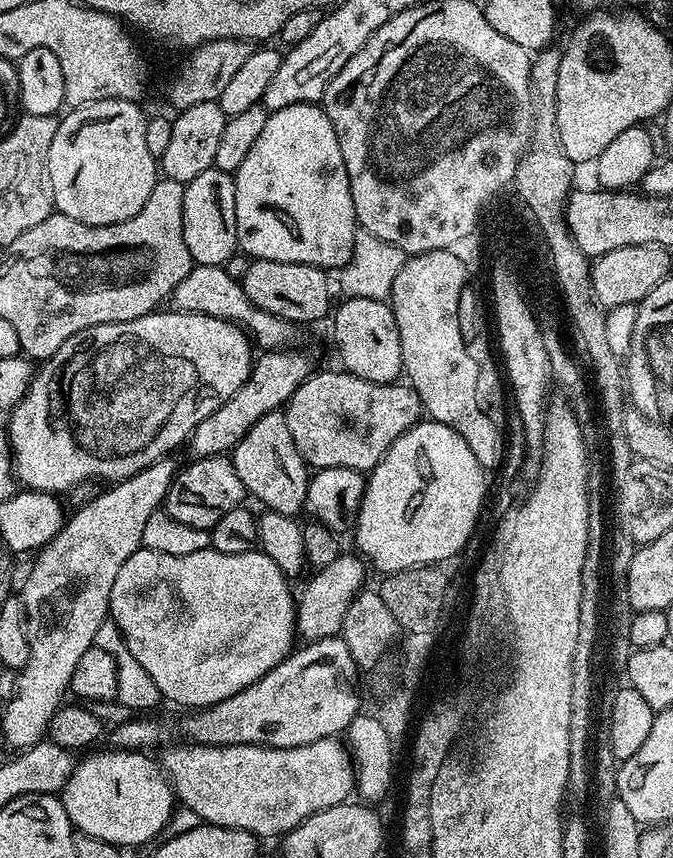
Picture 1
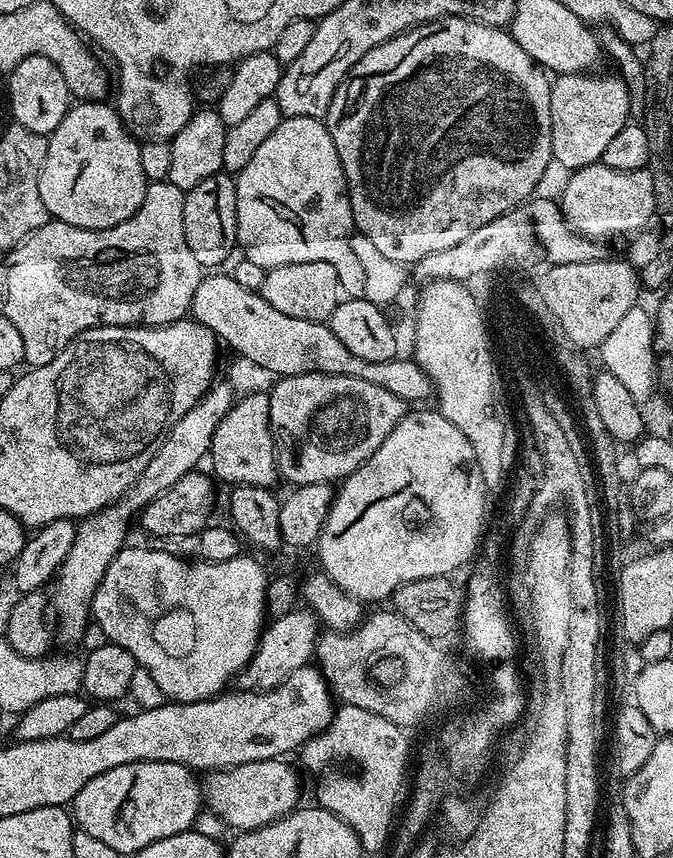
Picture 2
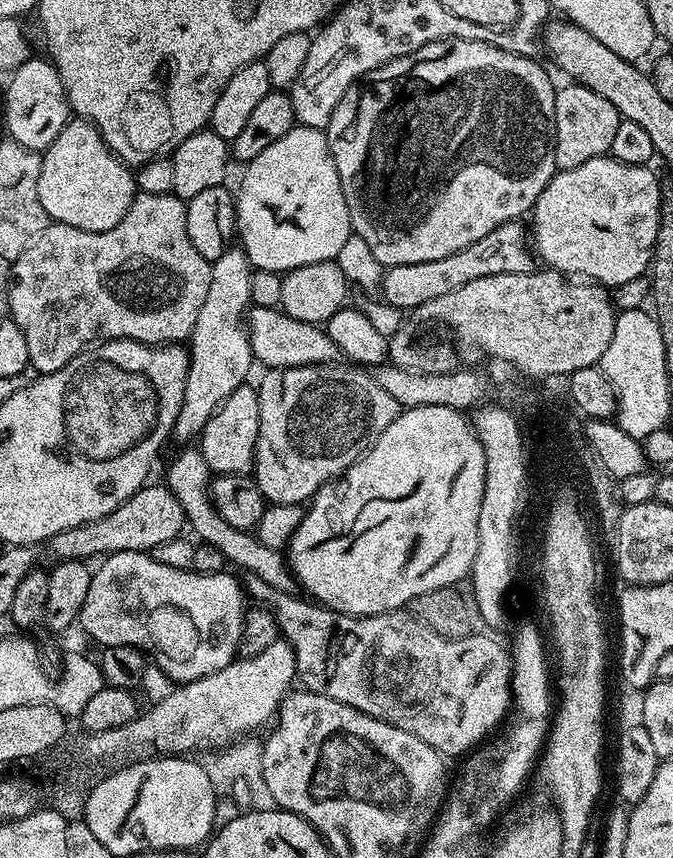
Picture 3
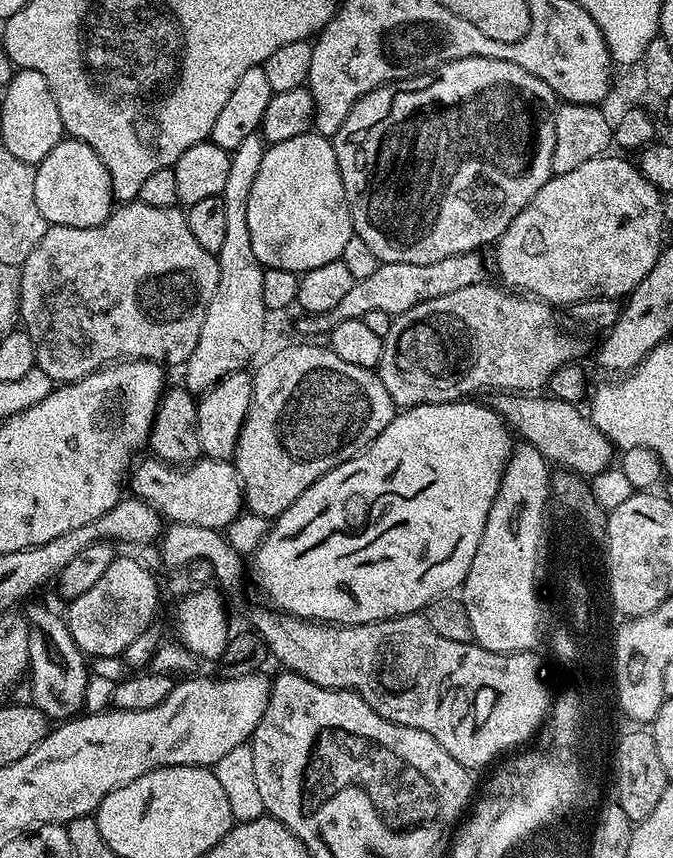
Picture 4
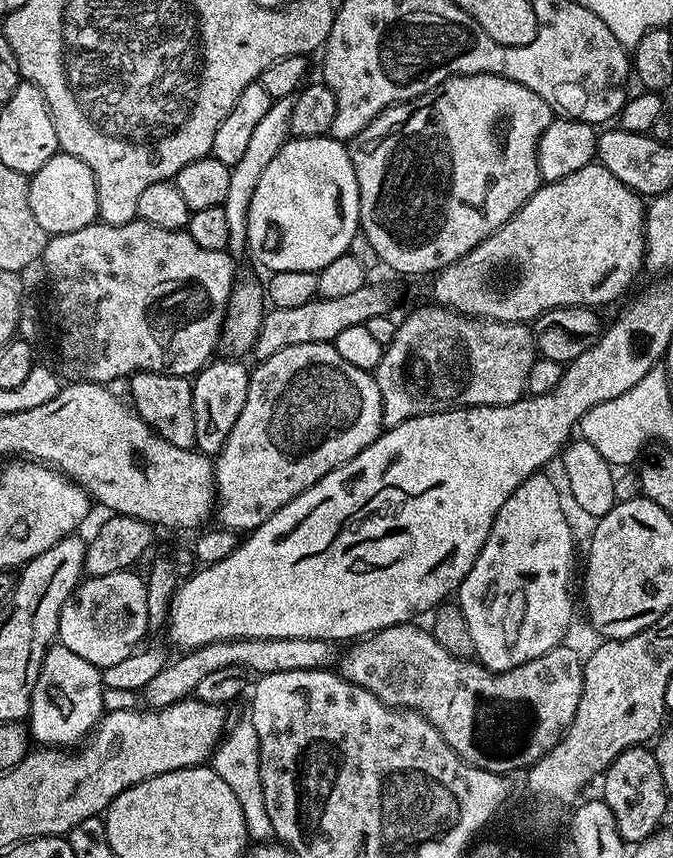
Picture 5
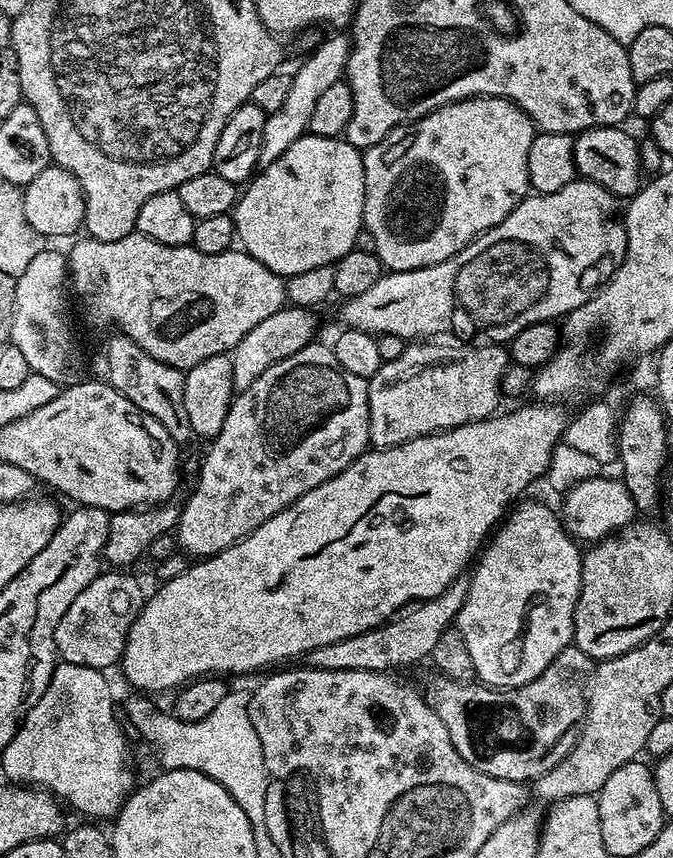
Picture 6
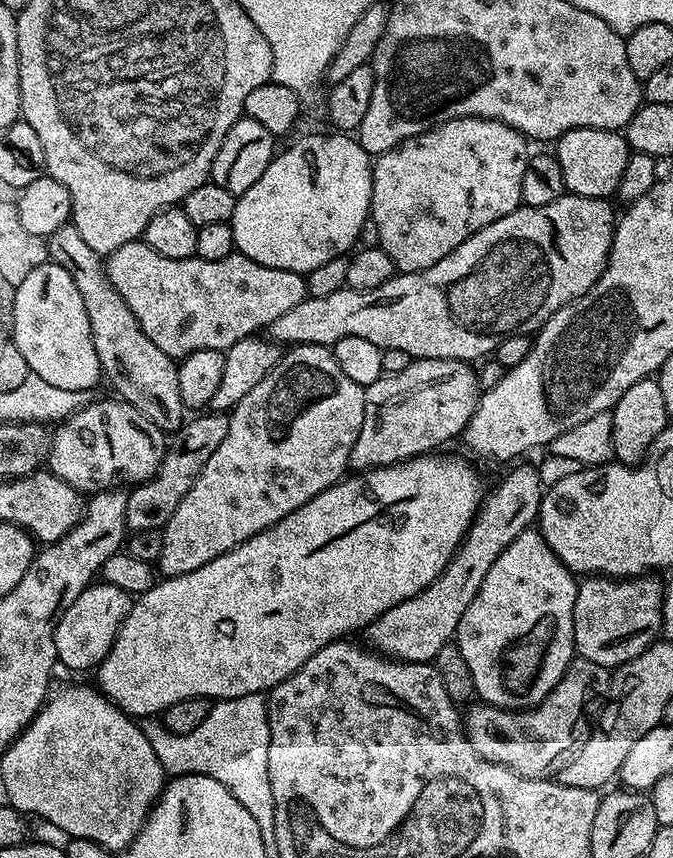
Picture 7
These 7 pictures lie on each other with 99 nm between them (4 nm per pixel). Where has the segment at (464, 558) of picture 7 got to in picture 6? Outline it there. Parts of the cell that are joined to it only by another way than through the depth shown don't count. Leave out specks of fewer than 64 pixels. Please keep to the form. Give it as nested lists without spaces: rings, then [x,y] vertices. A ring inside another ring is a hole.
[[[455,580],[442,594],[419,601],[403,614],[376,628],[354,634],[354,638],[342,638],[342,642],[330,642],[330,646],[318,646],[318,650],[310,650],[306,657],[307,667],[318,670],[370,670],[391,673],[396,670],[392,668],[404,668],[407,664],[418,663],[419,660],[427,661],[438,643],[438,638],[442,638],[442,634],[455,625],[456,616],[466,602],[467,593],[468,580]]]

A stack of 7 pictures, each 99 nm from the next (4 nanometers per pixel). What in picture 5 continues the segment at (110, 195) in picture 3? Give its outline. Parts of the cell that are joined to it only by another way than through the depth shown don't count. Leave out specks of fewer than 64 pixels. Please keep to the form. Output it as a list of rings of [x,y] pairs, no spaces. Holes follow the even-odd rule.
[[[57,151],[56,155],[50,158],[50,162],[42,166],[42,170],[33,174],[28,181],[28,193],[30,210],[34,210],[34,219],[49,237],[82,230],[82,226],[97,223],[100,215],[98,190],[90,166],[65,152]]]

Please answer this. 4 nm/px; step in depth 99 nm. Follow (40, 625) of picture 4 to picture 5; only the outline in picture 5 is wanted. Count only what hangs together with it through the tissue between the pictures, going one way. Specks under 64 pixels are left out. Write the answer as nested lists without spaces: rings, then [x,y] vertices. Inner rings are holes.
[[[53,642],[46,650],[38,682],[34,682],[32,709],[26,717],[31,739],[49,749],[75,749],[88,739],[105,713],[104,690],[101,669],[86,662],[86,658],[78,658],[74,650],[66,650],[64,644]]]

